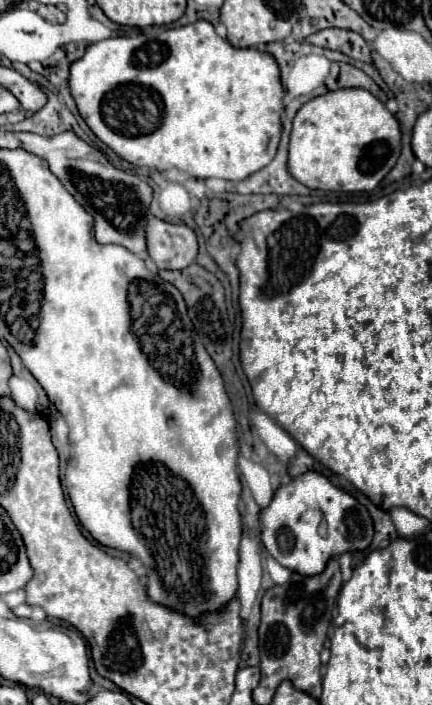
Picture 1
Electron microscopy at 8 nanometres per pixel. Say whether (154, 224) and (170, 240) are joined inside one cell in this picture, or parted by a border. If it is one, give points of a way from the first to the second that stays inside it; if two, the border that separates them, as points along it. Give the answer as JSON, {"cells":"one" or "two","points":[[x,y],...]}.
{"cells":"one","points":[[158,235]]}

